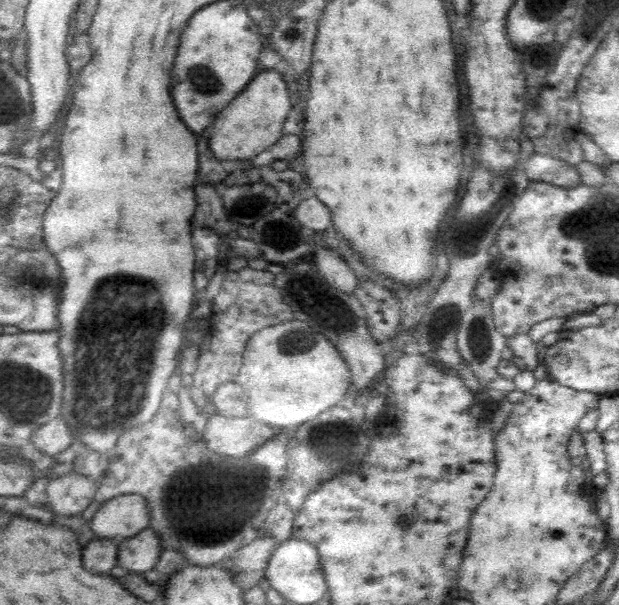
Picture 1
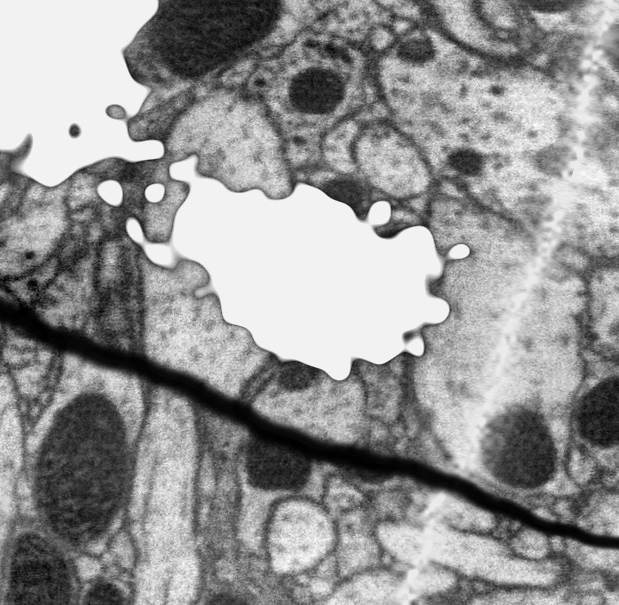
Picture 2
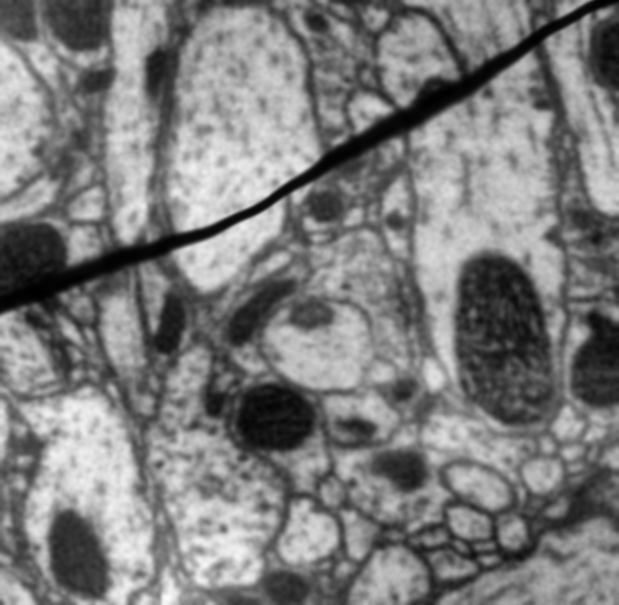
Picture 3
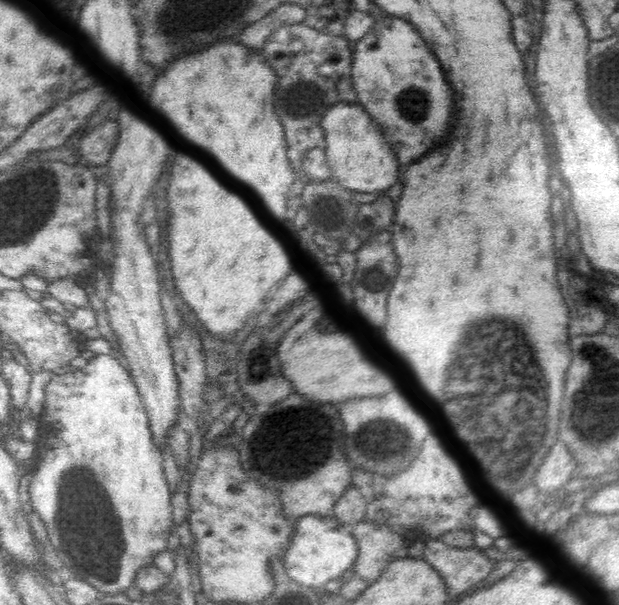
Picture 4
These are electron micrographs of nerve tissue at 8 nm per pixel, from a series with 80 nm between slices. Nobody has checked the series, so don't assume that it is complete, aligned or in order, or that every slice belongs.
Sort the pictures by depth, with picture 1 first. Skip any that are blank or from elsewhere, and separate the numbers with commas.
1, 3, 4, 2

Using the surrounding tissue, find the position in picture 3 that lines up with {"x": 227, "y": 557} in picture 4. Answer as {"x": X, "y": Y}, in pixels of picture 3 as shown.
{"x": 212, "y": 534}

